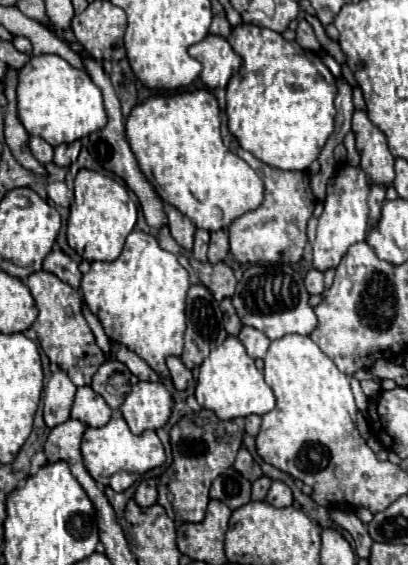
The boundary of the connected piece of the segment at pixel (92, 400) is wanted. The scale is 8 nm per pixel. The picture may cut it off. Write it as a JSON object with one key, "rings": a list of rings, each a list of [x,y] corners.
{"rings":[[[80,386],[74,398],[72,418],[84,422],[86,426],[100,428],[110,422],[112,410],[106,404],[106,400],[100,394],[96,394],[90,386]]]}

